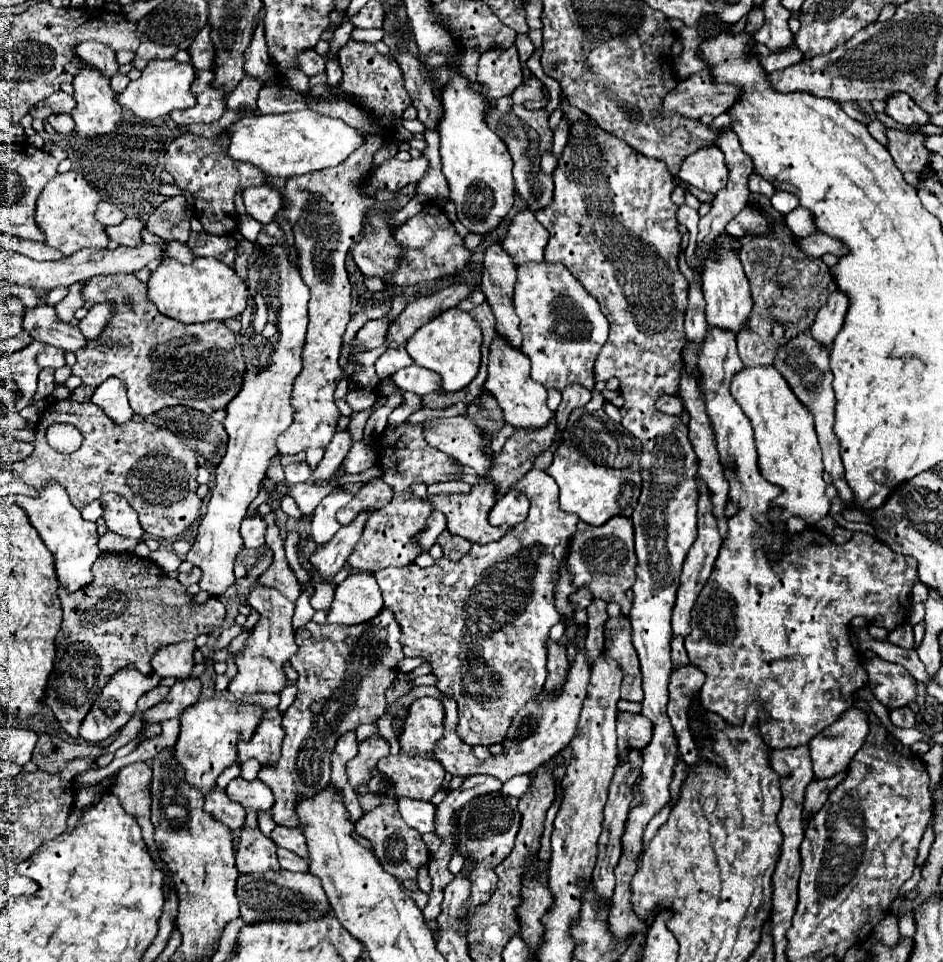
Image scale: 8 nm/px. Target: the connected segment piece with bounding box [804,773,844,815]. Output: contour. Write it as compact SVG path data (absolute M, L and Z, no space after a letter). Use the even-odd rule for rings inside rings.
M844 773L834 775L830 779L822 779L822 781L812 781L806 787L806 797L804 797L804 815L814 815L824 801L828 799L828 793L832 791L832 787L836 787L840 781L844 779Z

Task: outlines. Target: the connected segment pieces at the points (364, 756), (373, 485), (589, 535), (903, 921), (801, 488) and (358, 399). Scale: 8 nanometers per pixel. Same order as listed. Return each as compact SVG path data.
M380 735L364 741L360 745L358 755L348 763L348 781L358 791L362 785L366 785L372 777L372 771L376 769L376 763L390 753L390 743L382 739Z
M372 479L358 491L358 495L348 505L344 505L336 513L336 519L340 525L350 525L360 511L376 511L380 507L386 507L390 501L392 489L386 483L382 483L382 479Z
M612 517L608 523L594 527L578 521L578 529L570 541L568 569L572 573L574 587L586 587L594 597L604 601L616 601L622 607L630 609L626 591L632 587L636 573L636 555L634 555L634 529L632 521L626 517Z
M904 913L898 917L898 929L902 937L914 937L916 925L914 925L914 915L912 913Z
M774 367L742 369L734 377L730 391L754 427L758 469L762 477L782 489L772 501L772 507L782 509L780 521L786 523L790 517L802 517L808 525L818 525L828 515L830 501L826 497L826 481L822 479L822 453L812 413L796 399Z
M356 389L356 391L350 391L346 395L346 401L350 403L350 407L354 411L362 411L362 409L368 409L374 405L376 397L372 395L372 391L362 391L362 389Z

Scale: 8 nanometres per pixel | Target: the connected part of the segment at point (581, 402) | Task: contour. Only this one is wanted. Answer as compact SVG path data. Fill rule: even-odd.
M572 385L572 387L566 387L566 389L562 391L562 403L560 403L558 411L556 411L556 427L558 427L558 433L564 431L570 413L572 413L574 409L586 407L586 403L588 403L590 399L592 399L592 393L590 393L588 389L584 389L584 387L580 387L580 385L576 385L576 387Z

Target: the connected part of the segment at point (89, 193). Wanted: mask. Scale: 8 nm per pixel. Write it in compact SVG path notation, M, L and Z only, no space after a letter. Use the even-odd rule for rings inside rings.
M68 171L64 175L56 175L46 183L44 191L36 199L36 223L44 231L44 245L58 249L62 255L72 255L84 247L104 249L108 245L106 227L96 221L96 205L100 203L100 195L88 185L82 173Z

